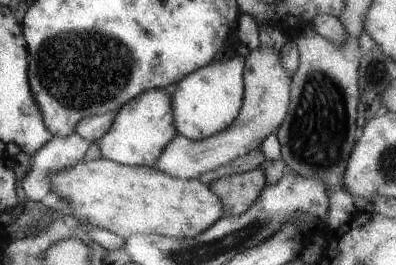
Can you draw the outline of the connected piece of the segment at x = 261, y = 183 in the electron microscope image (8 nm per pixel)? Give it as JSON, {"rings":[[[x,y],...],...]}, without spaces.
{"rings":[[[258,167],[217,179],[210,183],[210,188],[223,201],[224,217],[242,216],[259,199],[267,184],[265,171]]]}

